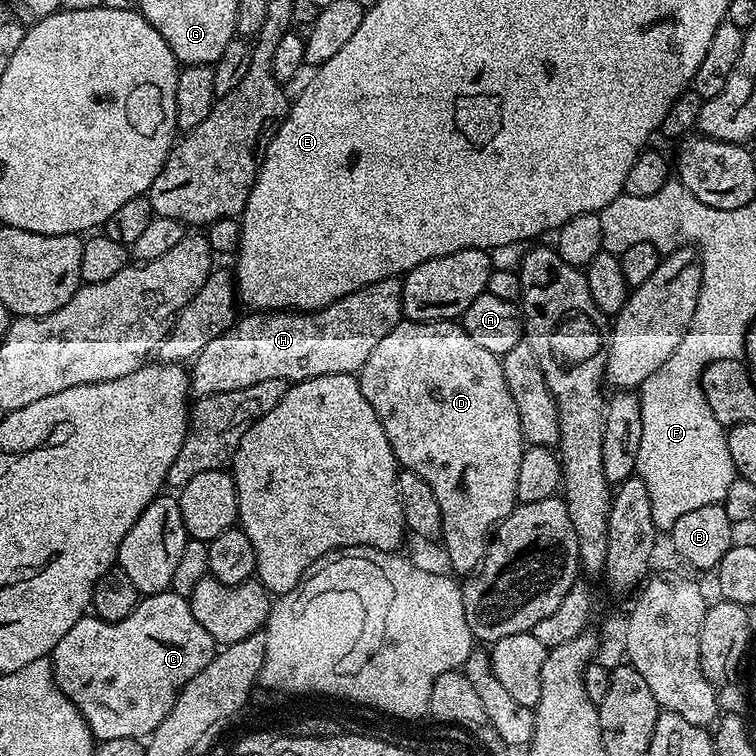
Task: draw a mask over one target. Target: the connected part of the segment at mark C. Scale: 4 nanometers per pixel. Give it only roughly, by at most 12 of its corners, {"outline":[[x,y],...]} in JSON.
{"outline":[[174,591],[54,646],[57,683],[97,741],[140,740],[210,663]]}

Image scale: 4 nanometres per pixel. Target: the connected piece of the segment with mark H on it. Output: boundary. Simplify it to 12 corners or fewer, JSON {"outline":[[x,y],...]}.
{"outline":[[391,276],[256,310],[191,361],[193,397],[359,373],[401,323]]}

